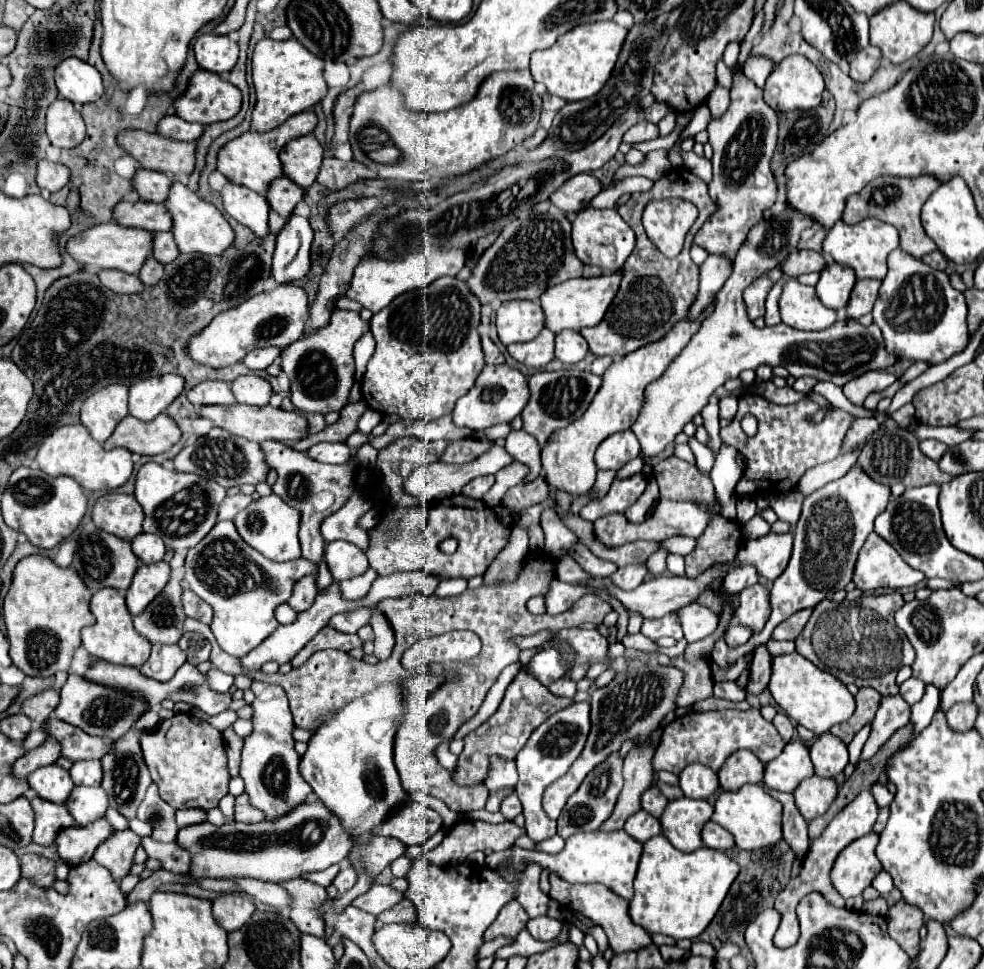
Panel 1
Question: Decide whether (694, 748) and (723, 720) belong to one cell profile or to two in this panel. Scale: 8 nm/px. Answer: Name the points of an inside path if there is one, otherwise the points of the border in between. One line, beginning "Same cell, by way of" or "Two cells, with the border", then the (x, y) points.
Same cell, by way of (713, 732)

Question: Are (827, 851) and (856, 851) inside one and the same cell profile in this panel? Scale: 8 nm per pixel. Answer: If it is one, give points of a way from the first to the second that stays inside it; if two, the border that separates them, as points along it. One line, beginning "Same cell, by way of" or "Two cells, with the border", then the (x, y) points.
Two cells, with the border (846, 900), (833, 888), (830, 879), (833, 864), (836, 862), (837, 856), (851, 842), (865, 837), (872, 831)

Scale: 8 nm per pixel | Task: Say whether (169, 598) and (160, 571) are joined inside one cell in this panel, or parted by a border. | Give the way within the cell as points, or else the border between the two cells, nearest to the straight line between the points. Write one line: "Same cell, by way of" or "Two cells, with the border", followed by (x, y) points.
Two cells, with the border (134, 617), (141, 614), (141, 612), (145, 610), (145, 608), (161, 593), (161, 590), (164, 590), (164, 587), (170, 580), (170, 575), (174, 573)

